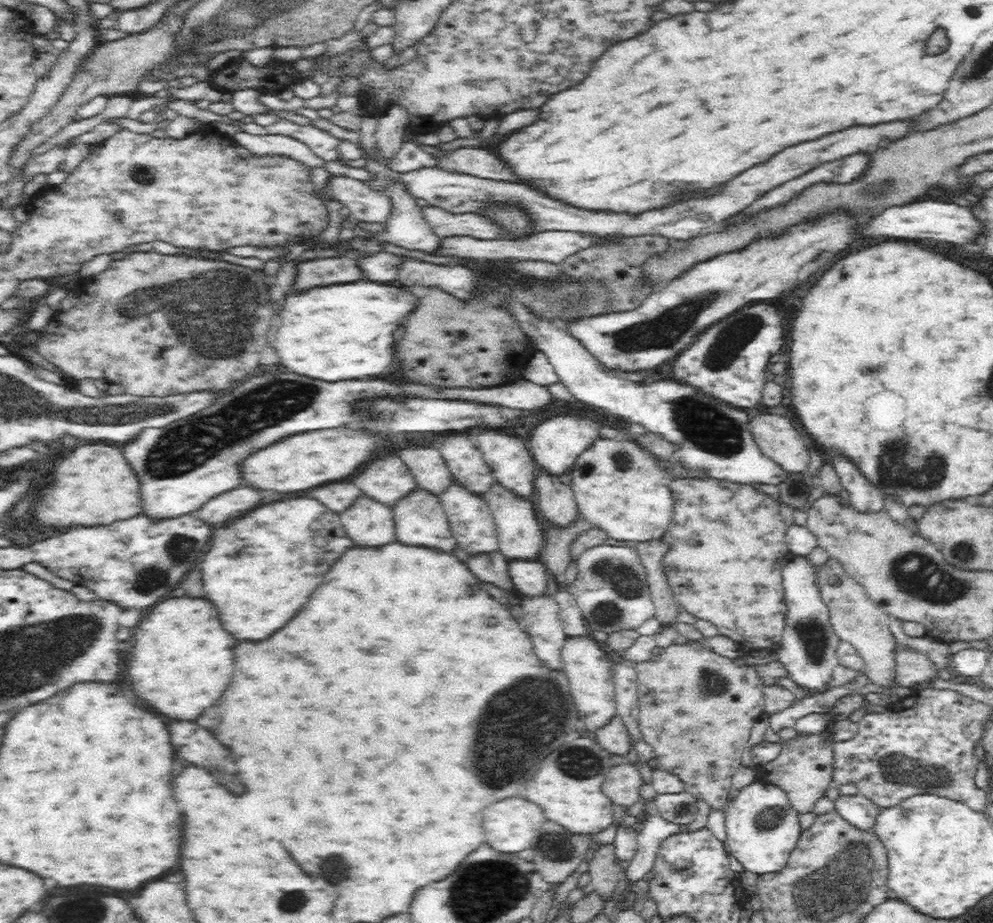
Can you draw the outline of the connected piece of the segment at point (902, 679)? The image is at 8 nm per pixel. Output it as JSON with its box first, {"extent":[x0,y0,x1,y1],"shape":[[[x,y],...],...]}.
{"extent":[894,649,936,690],"shape":[[[906,649],[895,652],[894,687],[915,690],[916,686],[928,683],[936,674],[935,666],[923,654]]]}

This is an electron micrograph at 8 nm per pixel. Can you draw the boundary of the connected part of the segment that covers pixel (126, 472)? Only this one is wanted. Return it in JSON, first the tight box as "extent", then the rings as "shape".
{"extent":[34,444,144,526],"shape":[[[111,444],[104,446],[75,446],[68,458],[56,462],[56,480],[50,487],[50,492],[45,494],[46,498],[34,503],[36,520],[42,520],[46,526],[56,524],[56,526],[76,525],[94,526],[105,523],[116,522],[132,518],[137,514],[144,513],[144,501],[140,477],[127,460],[122,447],[115,447]]]}

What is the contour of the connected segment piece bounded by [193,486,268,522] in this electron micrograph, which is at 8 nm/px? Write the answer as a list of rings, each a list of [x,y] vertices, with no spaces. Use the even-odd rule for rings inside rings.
[[[244,486],[244,488],[238,488],[238,490],[215,496],[193,514],[206,522],[222,522],[222,520],[242,518],[250,510],[262,506],[266,502],[266,498],[268,496],[266,496],[264,490]]]

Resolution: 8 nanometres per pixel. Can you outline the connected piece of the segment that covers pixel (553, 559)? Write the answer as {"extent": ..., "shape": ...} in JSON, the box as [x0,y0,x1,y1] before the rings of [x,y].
{"extent":[538,515,591,579],"shape":[[[582,515],[570,528],[558,530],[544,525],[545,542],[538,561],[544,565],[549,574],[553,574],[557,579],[561,577],[570,564],[570,545],[589,528],[591,528],[589,522],[585,521]]]}

